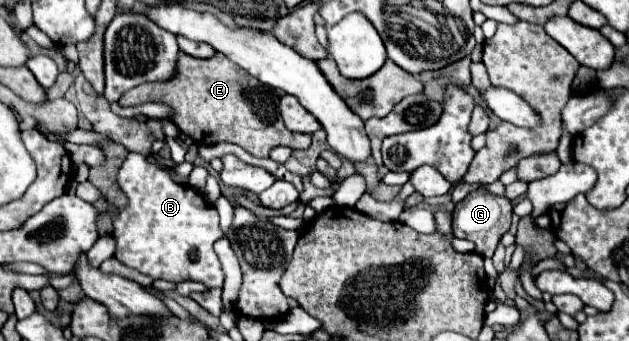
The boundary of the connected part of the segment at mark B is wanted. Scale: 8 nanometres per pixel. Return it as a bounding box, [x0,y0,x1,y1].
[95,153,225,289]

